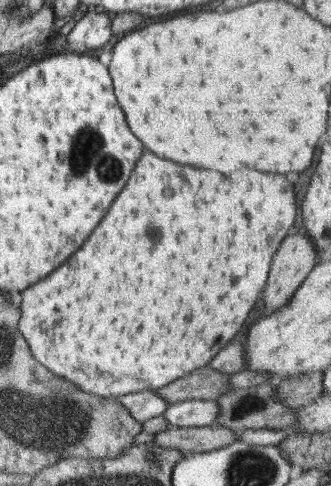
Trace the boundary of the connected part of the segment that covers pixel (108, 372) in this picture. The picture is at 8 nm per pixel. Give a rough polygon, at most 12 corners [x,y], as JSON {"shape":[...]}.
{"shape":[[147,152],[21,292],[34,359],[120,398],[208,366],[295,224],[283,174]]}

